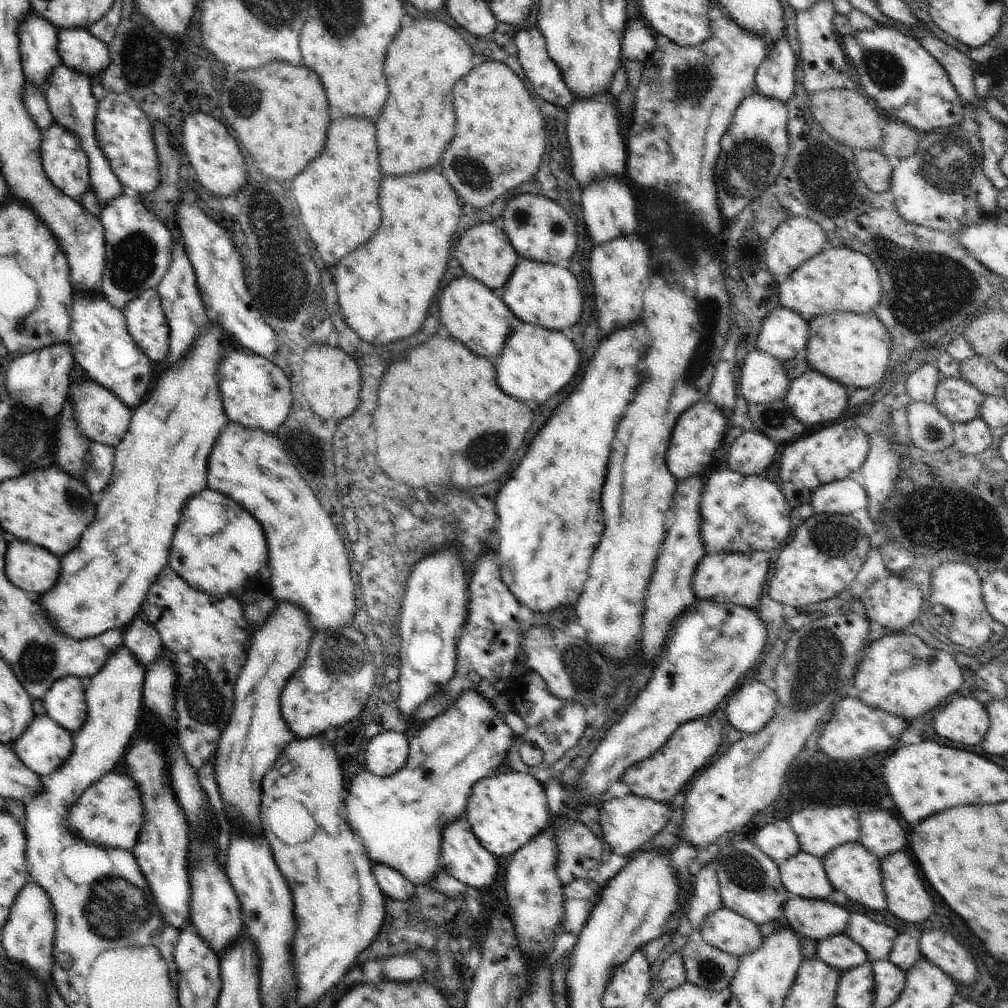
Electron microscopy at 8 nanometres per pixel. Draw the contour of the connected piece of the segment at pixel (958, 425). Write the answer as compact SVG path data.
M980 417L972 418L970 422L954 422L953 451L964 455L984 452L992 444L992 429Z

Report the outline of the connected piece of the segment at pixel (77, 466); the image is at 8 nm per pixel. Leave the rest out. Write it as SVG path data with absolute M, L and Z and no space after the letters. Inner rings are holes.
M66 396L66 402L62 408L62 420L60 420L60 432L58 432L58 450L56 458L58 464L68 476L82 478L82 468L84 468L84 454L88 450L88 440L82 438L76 430L76 418L72 410L72 402ZM72 418L72 420L70 420Z

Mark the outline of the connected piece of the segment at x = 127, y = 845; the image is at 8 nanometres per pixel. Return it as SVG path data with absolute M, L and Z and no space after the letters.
M118 772L102 776L94 786L86 789L78 798L78 802L70 808L70 830L74 830L72 834L80 834L82 840L88 840L101 847L131 851L138 840L142 824L142 794L138 792L138 786L130 776Z

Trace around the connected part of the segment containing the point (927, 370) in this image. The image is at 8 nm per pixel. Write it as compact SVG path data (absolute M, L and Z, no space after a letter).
M926 362L918 366L906 380L906 392L911 398L911 402L934 402L938 382L942 379L942 374L933 363Z

